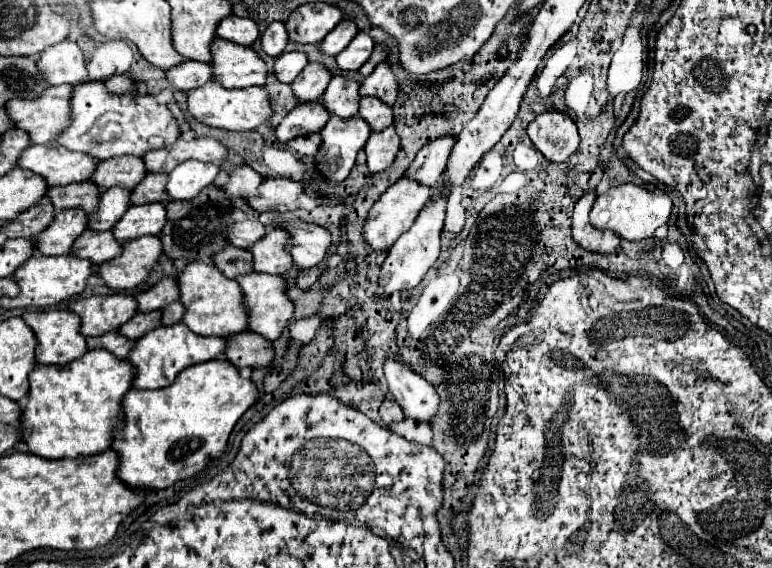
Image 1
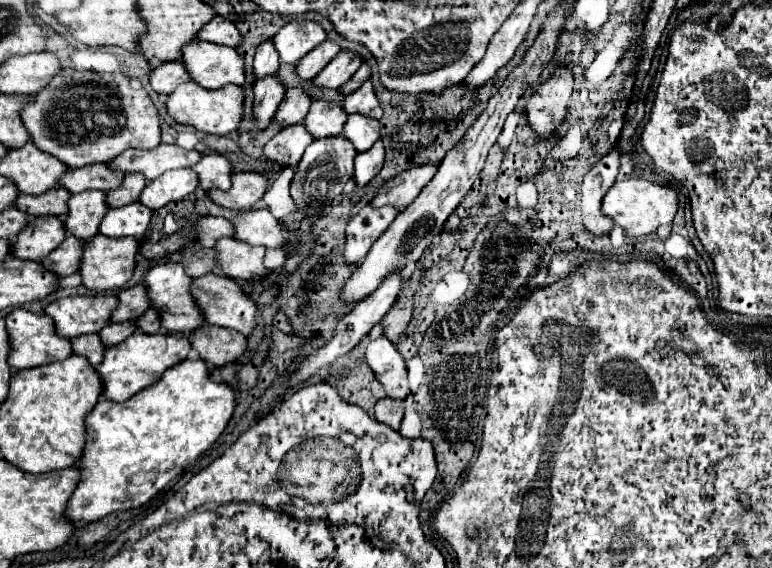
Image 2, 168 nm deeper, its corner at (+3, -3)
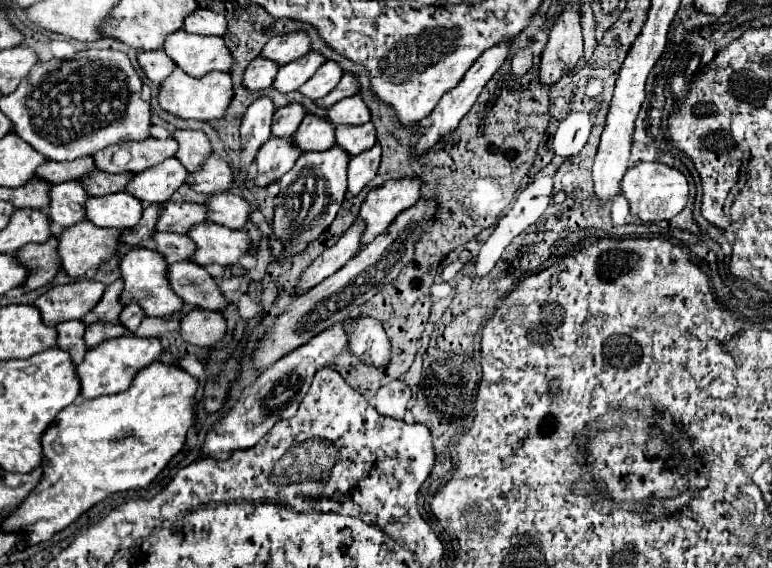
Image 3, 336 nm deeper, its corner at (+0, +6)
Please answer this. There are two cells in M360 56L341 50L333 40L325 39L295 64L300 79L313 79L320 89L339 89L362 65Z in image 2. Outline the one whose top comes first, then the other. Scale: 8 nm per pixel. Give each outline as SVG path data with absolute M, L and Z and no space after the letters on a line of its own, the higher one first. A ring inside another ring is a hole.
M325 39L322 44L316 46L313 51L307 53L295 64L296 75L300 79L315 79L324 68L335 59L338 52L341 51L338 44L333 40Z
M341 50L335 59L312 81L320 89L339 89L356 73L362 65L360 56L354 52Z

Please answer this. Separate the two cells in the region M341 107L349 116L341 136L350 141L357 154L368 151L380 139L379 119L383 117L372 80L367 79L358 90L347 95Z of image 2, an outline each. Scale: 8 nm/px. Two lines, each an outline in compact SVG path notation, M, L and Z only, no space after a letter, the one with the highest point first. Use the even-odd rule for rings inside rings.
M367 79L358 90L347 95L341 104L347 115L360 114L368 119L379 121L383 117L383 111L373 89L372 80Z
M360 114L349 115L341 136L350 141L357 154L364 153L380 139L379 121L362 117Z

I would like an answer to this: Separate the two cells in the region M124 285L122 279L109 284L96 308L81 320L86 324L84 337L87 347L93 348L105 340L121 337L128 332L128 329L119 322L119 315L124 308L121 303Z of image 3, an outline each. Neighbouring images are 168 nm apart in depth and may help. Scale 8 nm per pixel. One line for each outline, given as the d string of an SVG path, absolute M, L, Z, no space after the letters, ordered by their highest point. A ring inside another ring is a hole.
M117 279L107 286L102 300L99 300L96 308L85 315L82 323L94 324L94 322L117 322L119 315L123 311L124 305L121 303L121 294L123 293L124 280Z
M119 321L114 323L94 322L94 324L86 325L85 343L87 343L87 347L93 348L105 340L125 335L125 332L128 332L128 329Z

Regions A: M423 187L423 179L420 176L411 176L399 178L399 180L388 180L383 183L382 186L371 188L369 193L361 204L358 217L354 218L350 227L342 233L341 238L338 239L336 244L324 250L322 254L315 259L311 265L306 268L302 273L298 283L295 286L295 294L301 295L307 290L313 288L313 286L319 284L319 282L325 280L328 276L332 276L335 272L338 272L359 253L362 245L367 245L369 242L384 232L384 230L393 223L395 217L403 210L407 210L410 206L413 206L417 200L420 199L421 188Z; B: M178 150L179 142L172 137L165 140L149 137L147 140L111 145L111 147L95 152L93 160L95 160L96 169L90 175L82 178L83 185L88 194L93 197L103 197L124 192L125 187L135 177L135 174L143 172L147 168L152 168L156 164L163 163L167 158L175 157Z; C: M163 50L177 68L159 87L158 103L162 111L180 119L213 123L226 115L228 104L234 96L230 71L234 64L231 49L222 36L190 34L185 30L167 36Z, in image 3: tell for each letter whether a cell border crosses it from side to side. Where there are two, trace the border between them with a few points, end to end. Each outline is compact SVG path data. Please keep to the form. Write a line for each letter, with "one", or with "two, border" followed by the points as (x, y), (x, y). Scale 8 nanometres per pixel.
A: two, border (357, 217), (365, 224), (360, 239), (362, 244)
B: two, border (96, 169), (107, 172), (131, 171), (134, 174)
C: two, border (177, 67), (195, 77), (201, 77), (212, 70), (229, 73)

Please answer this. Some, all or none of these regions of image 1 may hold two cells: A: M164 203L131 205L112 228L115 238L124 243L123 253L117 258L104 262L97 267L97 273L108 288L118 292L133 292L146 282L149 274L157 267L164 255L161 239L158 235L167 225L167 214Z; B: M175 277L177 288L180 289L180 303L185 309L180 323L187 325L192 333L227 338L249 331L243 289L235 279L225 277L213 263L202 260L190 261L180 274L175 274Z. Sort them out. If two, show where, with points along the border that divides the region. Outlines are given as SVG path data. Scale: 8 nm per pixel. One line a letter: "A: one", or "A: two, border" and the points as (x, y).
A: two, border (157, 235), (142, 235), (124, 243)
B: one

